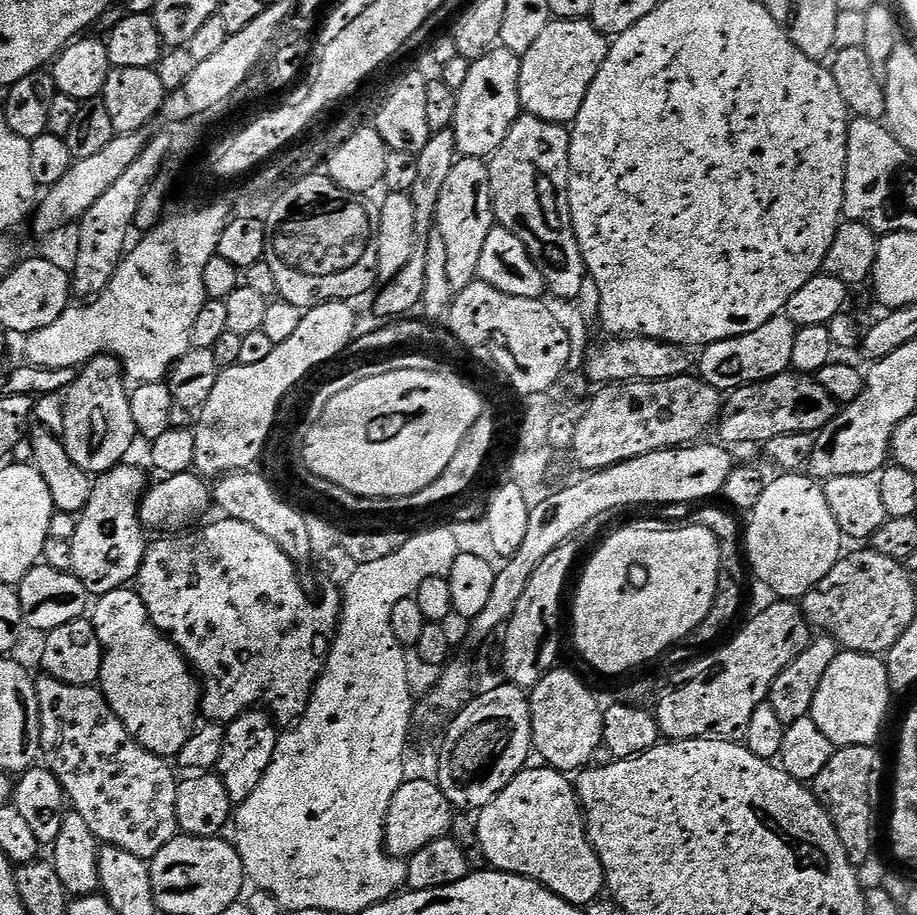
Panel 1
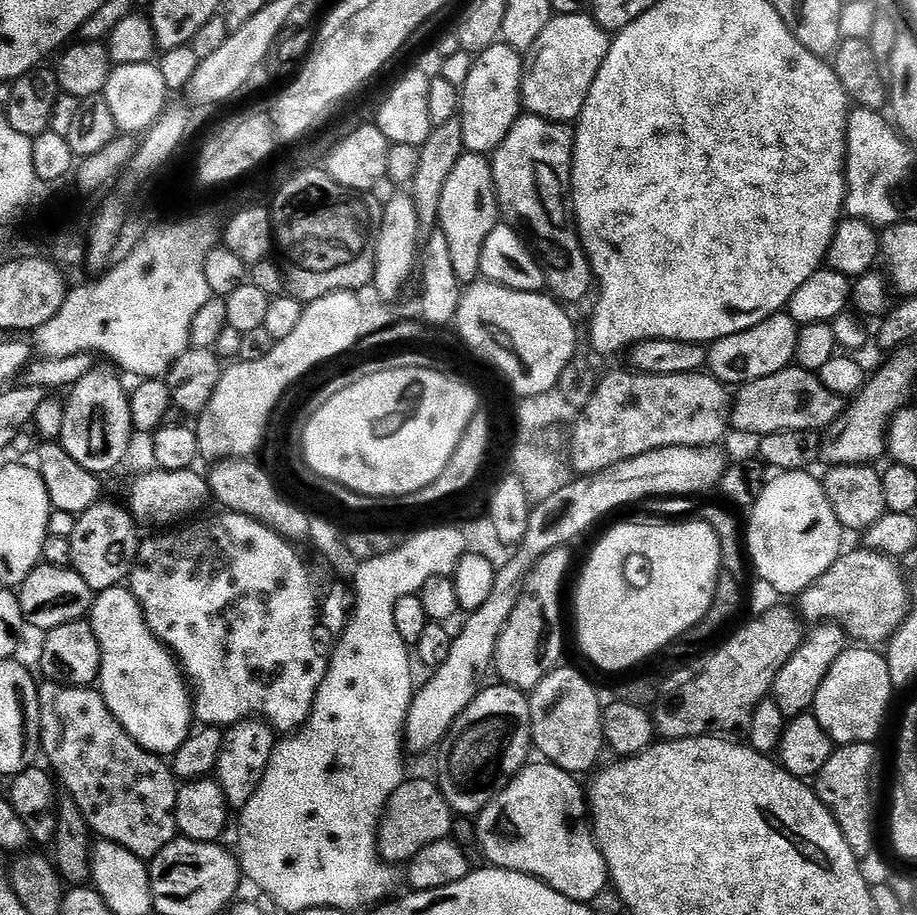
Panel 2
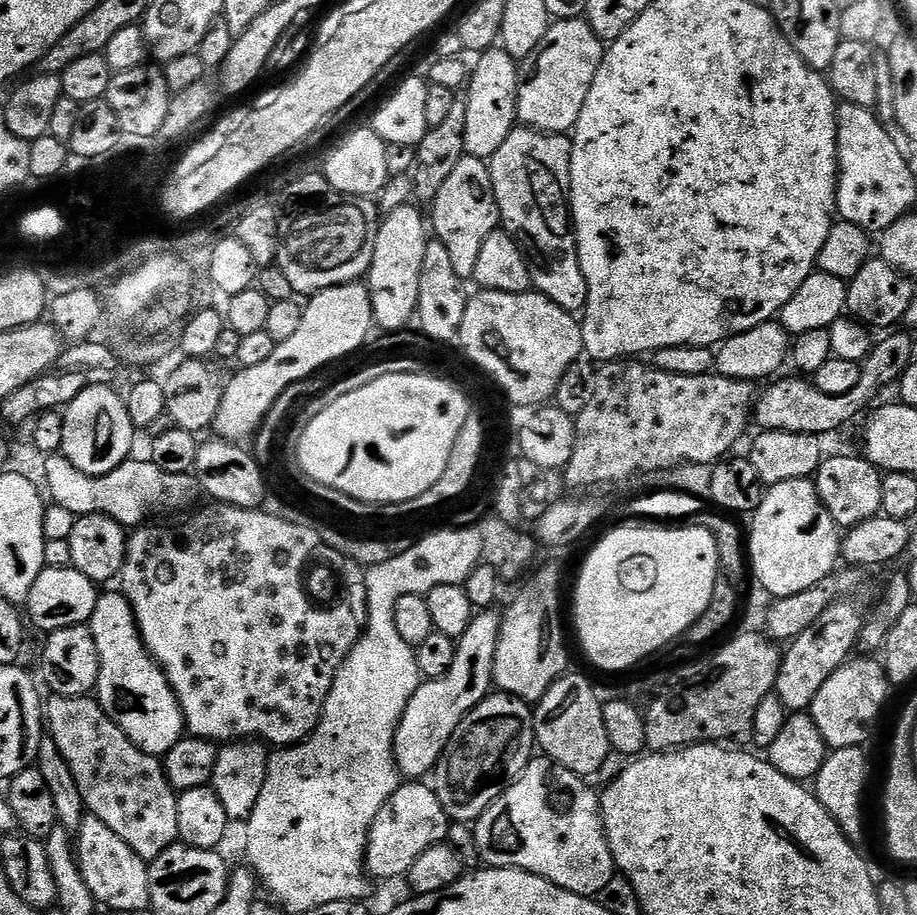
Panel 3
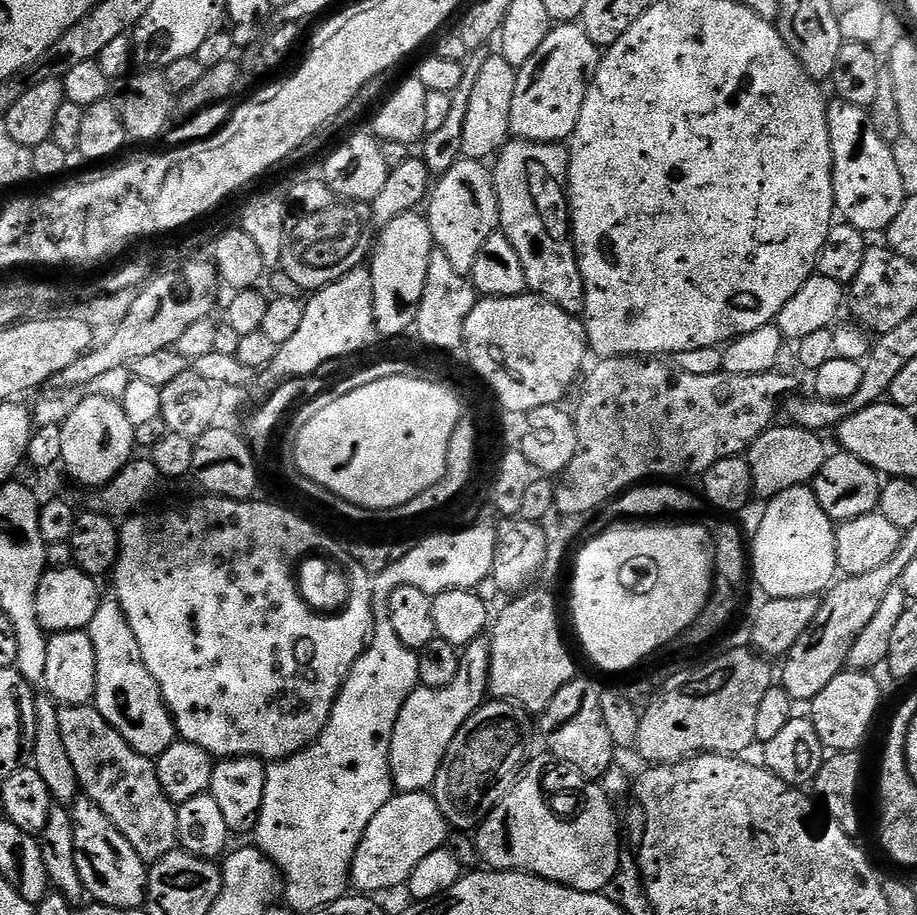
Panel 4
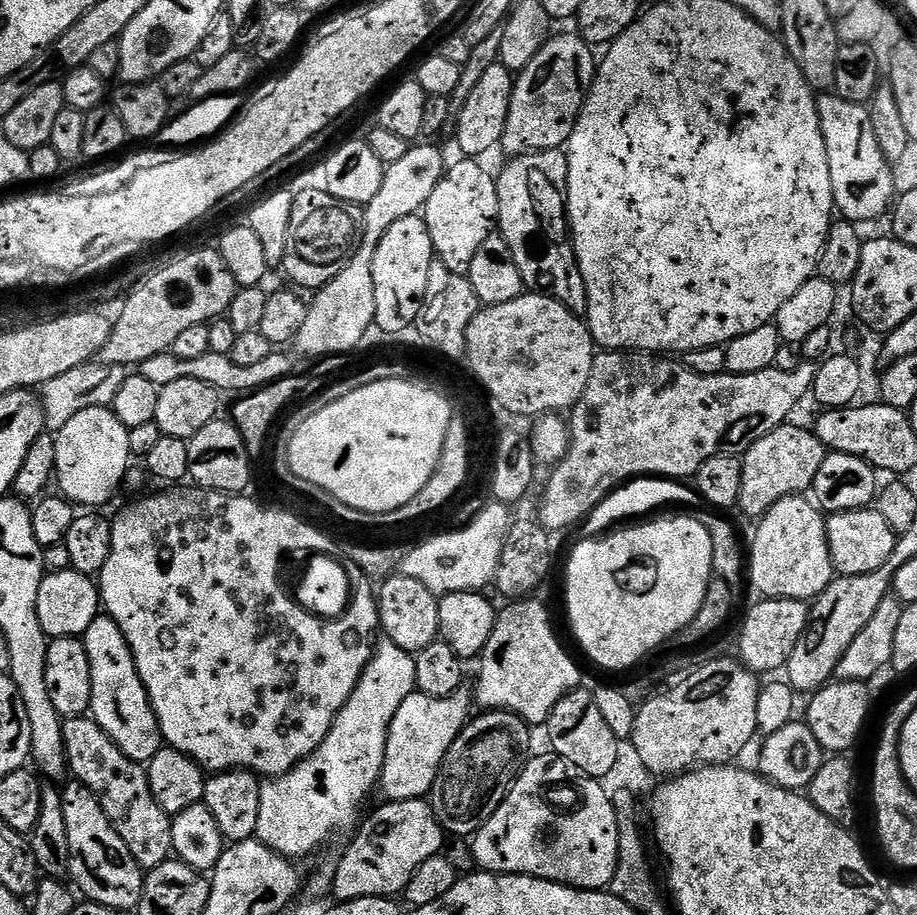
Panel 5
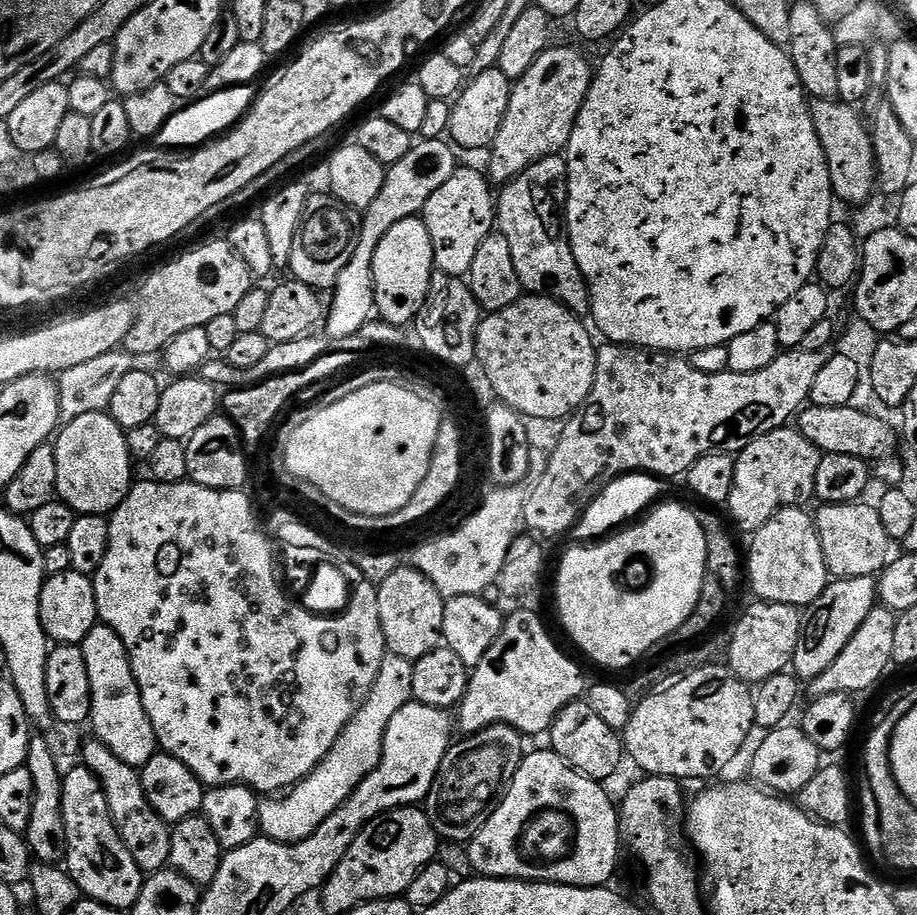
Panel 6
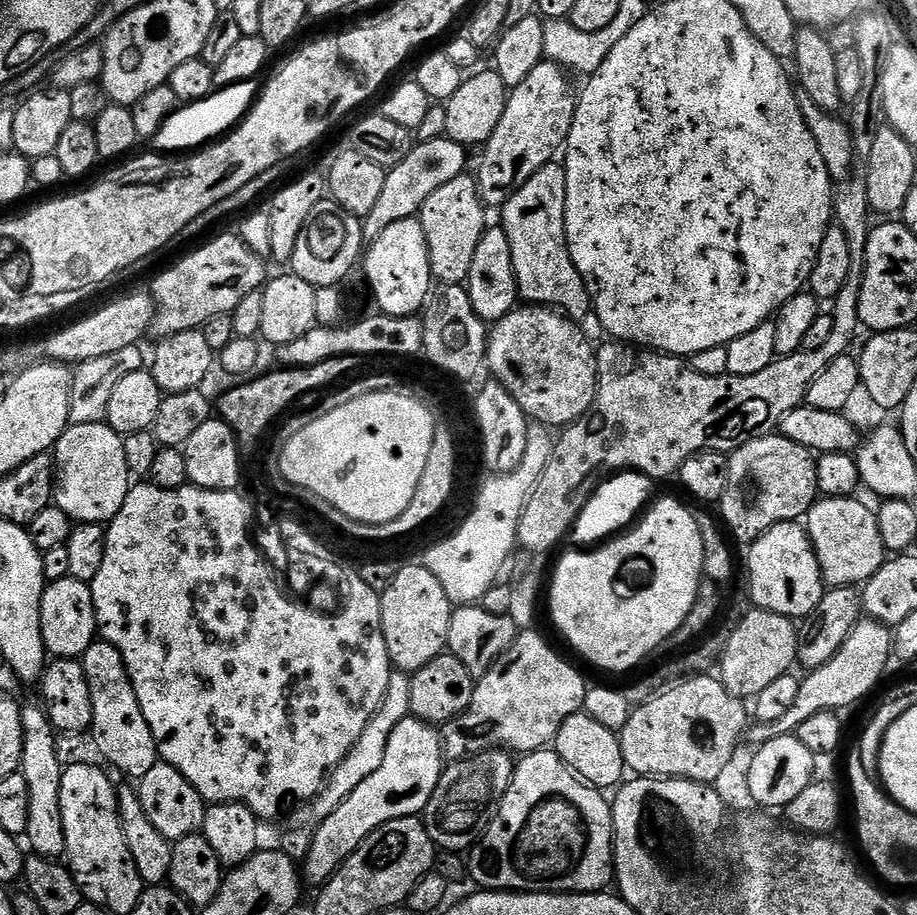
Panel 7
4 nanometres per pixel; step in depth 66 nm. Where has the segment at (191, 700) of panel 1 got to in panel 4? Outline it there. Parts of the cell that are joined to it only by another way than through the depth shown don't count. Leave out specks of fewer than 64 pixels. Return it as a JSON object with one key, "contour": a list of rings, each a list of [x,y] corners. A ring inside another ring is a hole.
{"contour":[[[115,599],[101,602],[86,631],[90,642],[94,642],[96,655],[94,707],[135,752],[149,758],[161,756],[178,739],[176,722],[164,704],[158,682],[154,682],[142,662],[142,650],[138,650],[134,630],[130,630],[130,622]]]}

